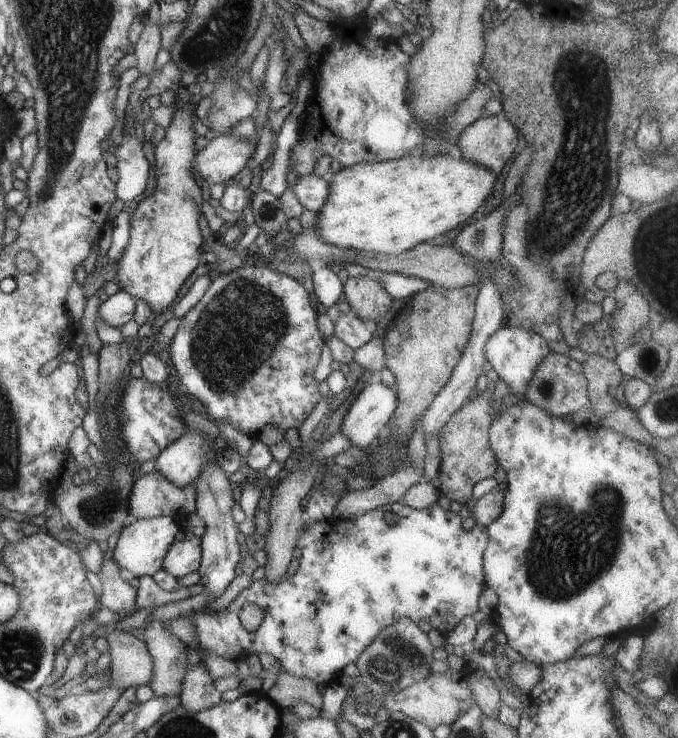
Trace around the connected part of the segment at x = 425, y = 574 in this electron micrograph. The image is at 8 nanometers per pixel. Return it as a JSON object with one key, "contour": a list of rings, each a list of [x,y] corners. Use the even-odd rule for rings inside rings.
{"contour":[[[400,501],[397,503],[387,503],[386,505],[381,505],[380,507],[374,508],[373,510],[361,513],[356,519],[333,519],[333,520],[330,519],[330,520],[321,520],[321,521],[308,520],[307,524],[299,531],[299,536],[296,538],[296,546],[300,548],[301,555],[298,558],[297,569],[295,570],[295,572],[293,572],[293,574],[291,574],[291,576],[289,576],[289,578],[287,578],[286,576],[283,576],[283,578],[280,581],[275,581],[274,583],[265,581],[265,578],[252,579],[249,586],[240,590],[237,593],[237,595],[235,595],[235,598],[233,598],[233,600],[231,600],[231,602],[229,602],[228,606],[225,606],[225,608],[209,611],[207,607],[203,606],[203,607],[198,608],[196,611],[190,612],[186,617],[189,618],[189,620],[191,621],[191,624],[193,624],[194,626],[194,632],[195,632],[194,636],[195,638],[197,638],[198,648],[202,650],[201,652],[203,654],[205,654],[205,652],[213,653],[213,654],[216,654],[217,656],[220,656],[221,658],[231,659],[232,661],[237,661],[238,659],[245,660],[245,658],[249,656],[250,654],[255,654],[257,656],[259,653],[267,653],[267,654],[270,654],[273,658],[275,658],[275,660],[278,660],[280,662],[280,665],[282,666],[283,671],[286,671],[290,675],[293,675],[296,677],[308,678],[311,681],[315,681],[317,685],[324,686],[325,684],[327,684],[327,682],[335,679],[335,676],[337,676],[341,672],[341,669],[343,668],[343,666],[345,666],[346,664],[349,664],[349,662],[354,663],[355,659],[359,656],[359,654],[363,652],[363,649],[376,637],[376,635],[379,634],[379,631],[382,628],[392,625],[394,622],[397,622],[400,618],[408,618],[409,620],[412,620],[414,623],[419,622],[419,620],[425,620],[429,622],[429,624],[431,625],[431,628],[435,628],[435,630],[438,630],[440,634],[445,636],[455,626],[455,624],[457,624],[457,622],[459,622],[459,620],[463,618],[463,616],[472,615],[478,609],[478,596],[480,595],[480,592],[482,591],[482,588],[484,587],[484,578],[483,578],[483,571],[482,571],[482,554],[487,544],[487,537],[488,537],[488,534],[486,533],[486,527],[475,523],[471,528],[469,528],[469,530],[464,530],[463,527],[461,527],[461,517],[459,517],[459,513],[454,513],[449,510],[444,510],[443,508],[439,507],[437,503],[432,504],[431,506],[428,506],[422,509],[414,509],[414,508],[411,508],[410,506],[403,504],[403,502]],[[385,512],[391,512],[391,514],[393,514],[394,516],[393,524],[388,524],[387,522],[385,522]],[[243,604],[257,604],[257,606],[259,606],[259,608],[264,611],[261,624],[255,631],[248,632],[247,630],[245,630],[245,628],[243,628],[241,623],[239,623],[239,609],[241,608],[241,606],[243,606]],[[301,616],[303,616],[303,618],[311,618],[311,622],[317,622],[317,628],[315,628],[315,634],[311,634],[311,632],[307,632],[307,634],[303,634],[303,638],[305,638],[305,640],[303,640],[303,644],[301,644],[301,634],[297,634],[297,632],[295,632],[295,624],[297,624],[297,620],[299,620]]]}

